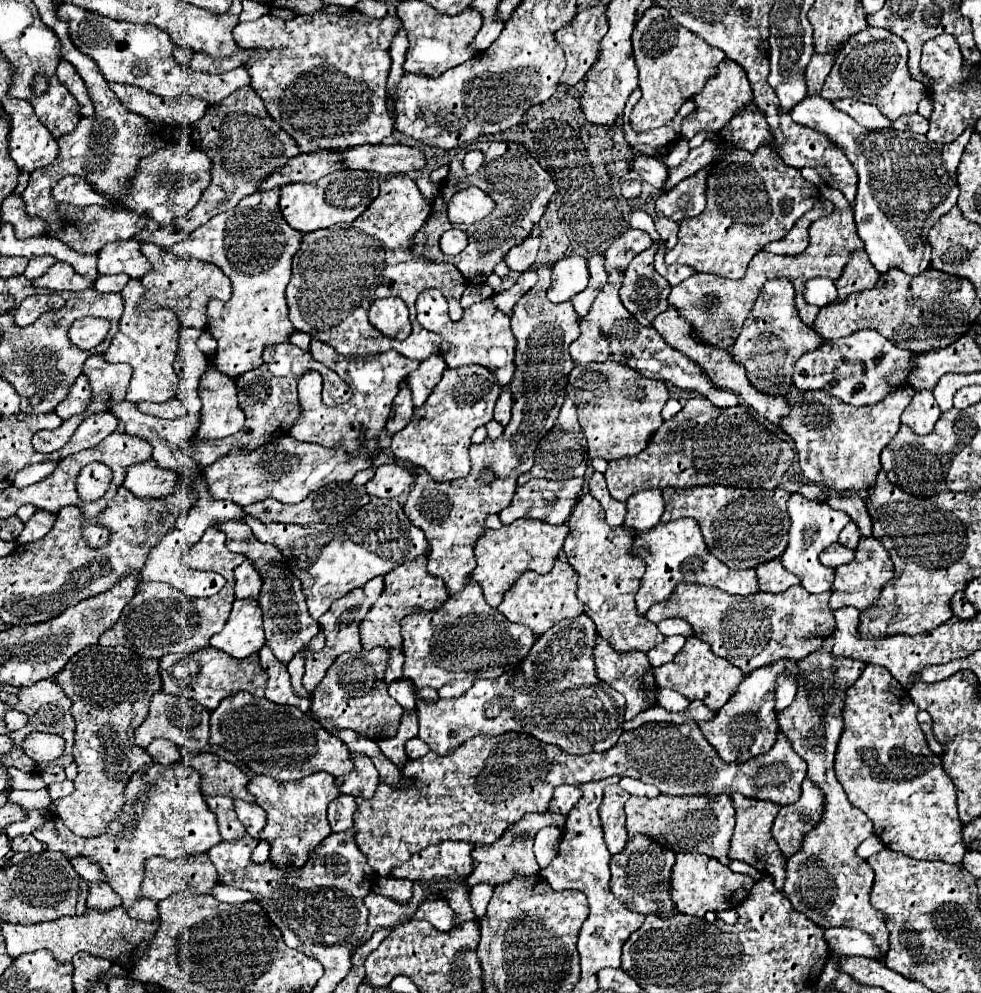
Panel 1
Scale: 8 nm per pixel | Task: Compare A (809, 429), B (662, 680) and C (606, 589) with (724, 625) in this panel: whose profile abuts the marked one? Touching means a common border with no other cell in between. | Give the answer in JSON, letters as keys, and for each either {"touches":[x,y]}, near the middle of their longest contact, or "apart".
{"A":"apart","B":{"touches":[719,655]},"C":{"touches":[649,620]}}

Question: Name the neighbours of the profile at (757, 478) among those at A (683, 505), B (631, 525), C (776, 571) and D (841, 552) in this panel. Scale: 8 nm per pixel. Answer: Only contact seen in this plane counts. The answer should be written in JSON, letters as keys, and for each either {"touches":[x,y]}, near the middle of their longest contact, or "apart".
{"A":{"touches":[722,484]},"B":{"touches":[643,489]},"C":"apart","D":"apart"}

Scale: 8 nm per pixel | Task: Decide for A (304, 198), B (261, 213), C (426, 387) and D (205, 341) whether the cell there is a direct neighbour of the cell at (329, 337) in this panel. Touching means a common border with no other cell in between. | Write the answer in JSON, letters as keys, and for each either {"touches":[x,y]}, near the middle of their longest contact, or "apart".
{"A":{"touches":[353,220]},"B":{"touches":[288,283]},"C":{"touches":[429,356]},"D":"apart"}

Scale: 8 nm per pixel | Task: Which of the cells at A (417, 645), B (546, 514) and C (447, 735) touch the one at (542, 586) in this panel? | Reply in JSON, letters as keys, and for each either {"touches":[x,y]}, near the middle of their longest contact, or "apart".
{"A":{"touches":[516,622]},"B":"apart","C":{"touches":[558,621]}}

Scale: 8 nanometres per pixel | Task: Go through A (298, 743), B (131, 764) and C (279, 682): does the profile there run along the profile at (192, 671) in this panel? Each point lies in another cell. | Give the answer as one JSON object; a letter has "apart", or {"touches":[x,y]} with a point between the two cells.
{"A":{"touches":[235,693]},"B":{"touches":[159,674]},"C":{"touches":[265,671]}}

